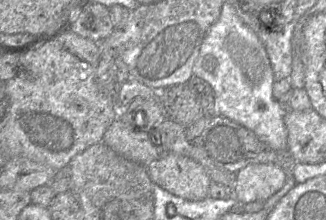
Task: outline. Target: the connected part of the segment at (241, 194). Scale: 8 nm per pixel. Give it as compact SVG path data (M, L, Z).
M273 163L250 164L235 175L233 196L240 203L264 202L278 192L286 181L286 171Z

